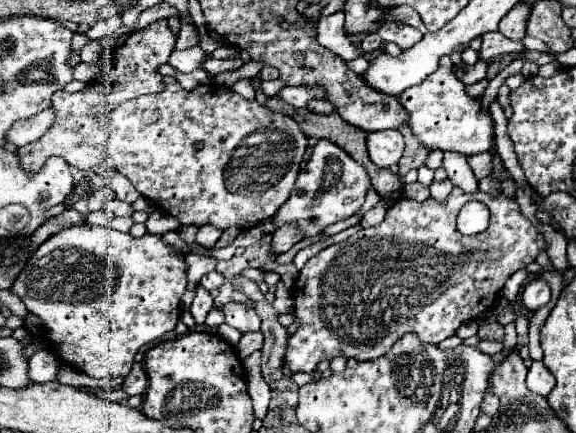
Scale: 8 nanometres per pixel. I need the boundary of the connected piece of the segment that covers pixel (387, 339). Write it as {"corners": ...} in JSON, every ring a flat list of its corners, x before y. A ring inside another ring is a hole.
{"corners":[[455,186,445,202,437,202,433,198,417,202,401,196,387,210,385,220,379,226,363,228,345,242,321,250,303,266,293,286,295,314,301,320,301,326,293,336,289,336,285,366,293,372,313,372,321,360,333,360,335,356,357,358,359,362,375,360,407,332,415,332,423,344,439,344,453,336,463,322,475,320,491,310,505,280,535,262,539,252,545,248,547,242,543,232,521,214,517,200,507,198,505,194,489,196,481,190,467,194],[473,198,489,206,491,220,485,232,463,236,457,230,455,220,459,208]]}

